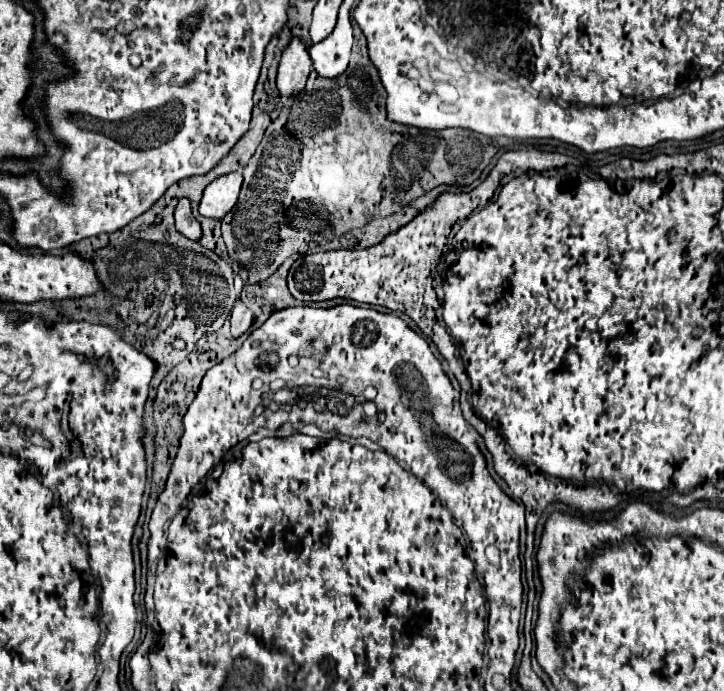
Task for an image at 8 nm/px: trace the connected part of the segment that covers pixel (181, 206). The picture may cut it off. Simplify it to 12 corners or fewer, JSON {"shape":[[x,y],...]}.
{"shape":[[180,200],[174,212],[176,230],[200,240],[202,228],[192,216],[190,202]]}

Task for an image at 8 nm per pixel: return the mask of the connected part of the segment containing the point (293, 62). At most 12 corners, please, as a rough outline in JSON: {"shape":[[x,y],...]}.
{"shape":[[292,38],[278,68],[280,94],[304,90],[312,60]]}

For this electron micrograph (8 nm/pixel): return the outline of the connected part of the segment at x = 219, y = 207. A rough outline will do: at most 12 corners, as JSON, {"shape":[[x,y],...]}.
{"shape":[[242,174],[206,186],[198,212],[222,220],[236,204]]}

